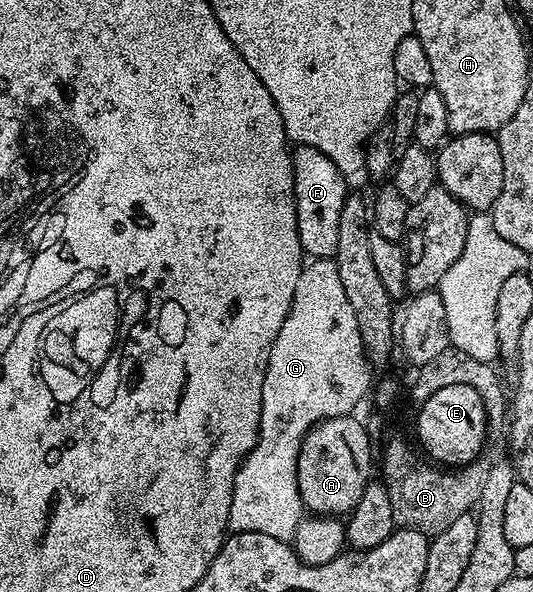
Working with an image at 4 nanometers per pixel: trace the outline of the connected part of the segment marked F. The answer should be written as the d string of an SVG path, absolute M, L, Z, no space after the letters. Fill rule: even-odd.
M292 148L293 156L293 200L297 210L297 228L301 250L313 259L333 259L339 245L339 216L343 214L343 201L347 194L346 176L319 149Z

